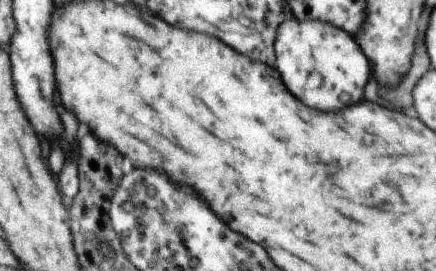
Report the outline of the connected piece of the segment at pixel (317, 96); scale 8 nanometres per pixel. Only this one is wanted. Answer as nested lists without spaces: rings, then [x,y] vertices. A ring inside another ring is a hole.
[[[294,17],[284,20],[276,30],[275,54],[273,67],[285,78],[289,94],[301,104],[321,112],[337,112],[363,98],[363,86],[369,80],[369,62],[345,30],[321,20],[299,22]],[[313,74],[321,78],[319,84],[313,84]]]

